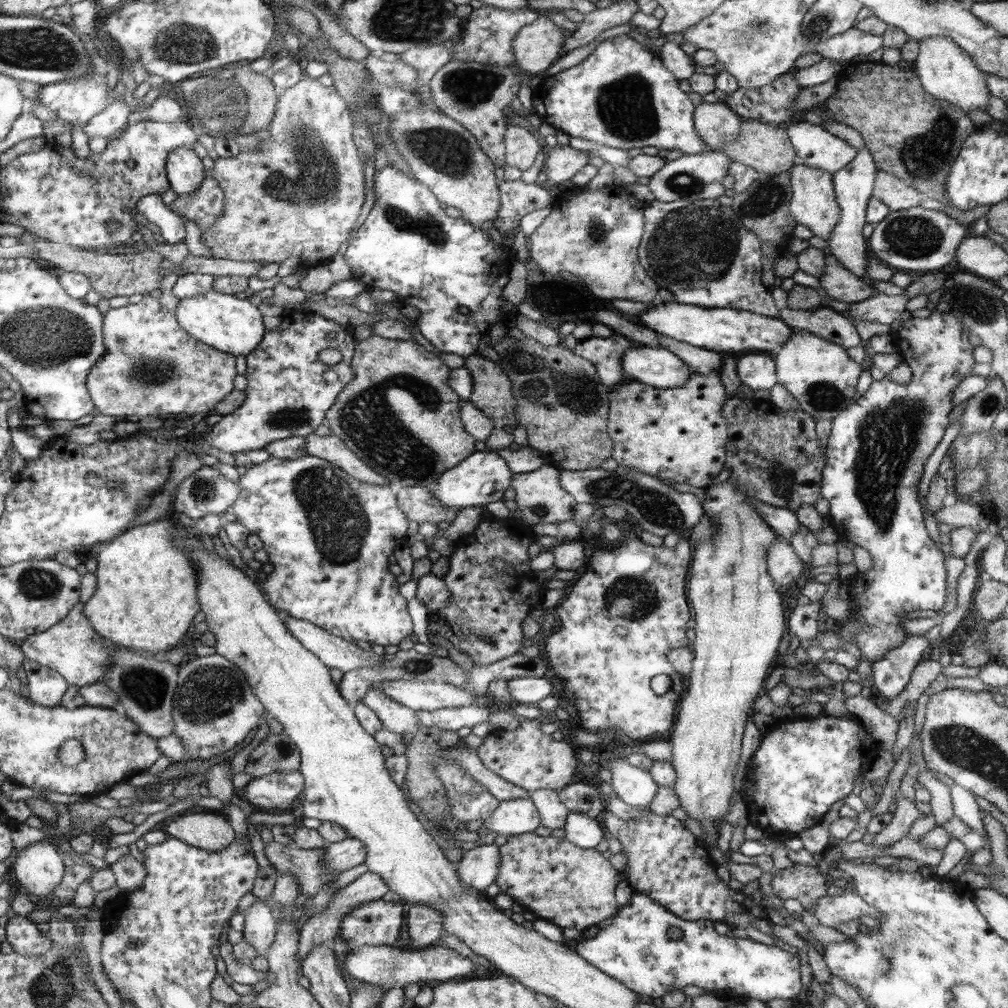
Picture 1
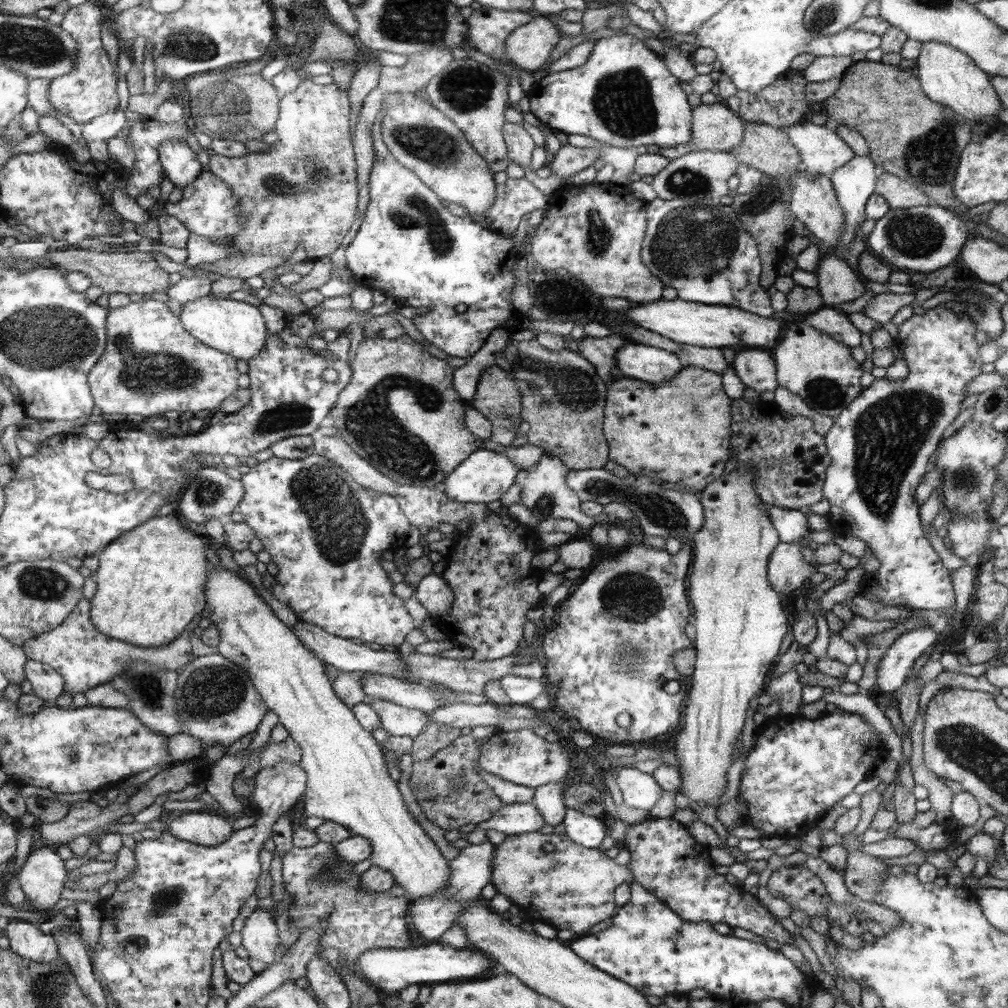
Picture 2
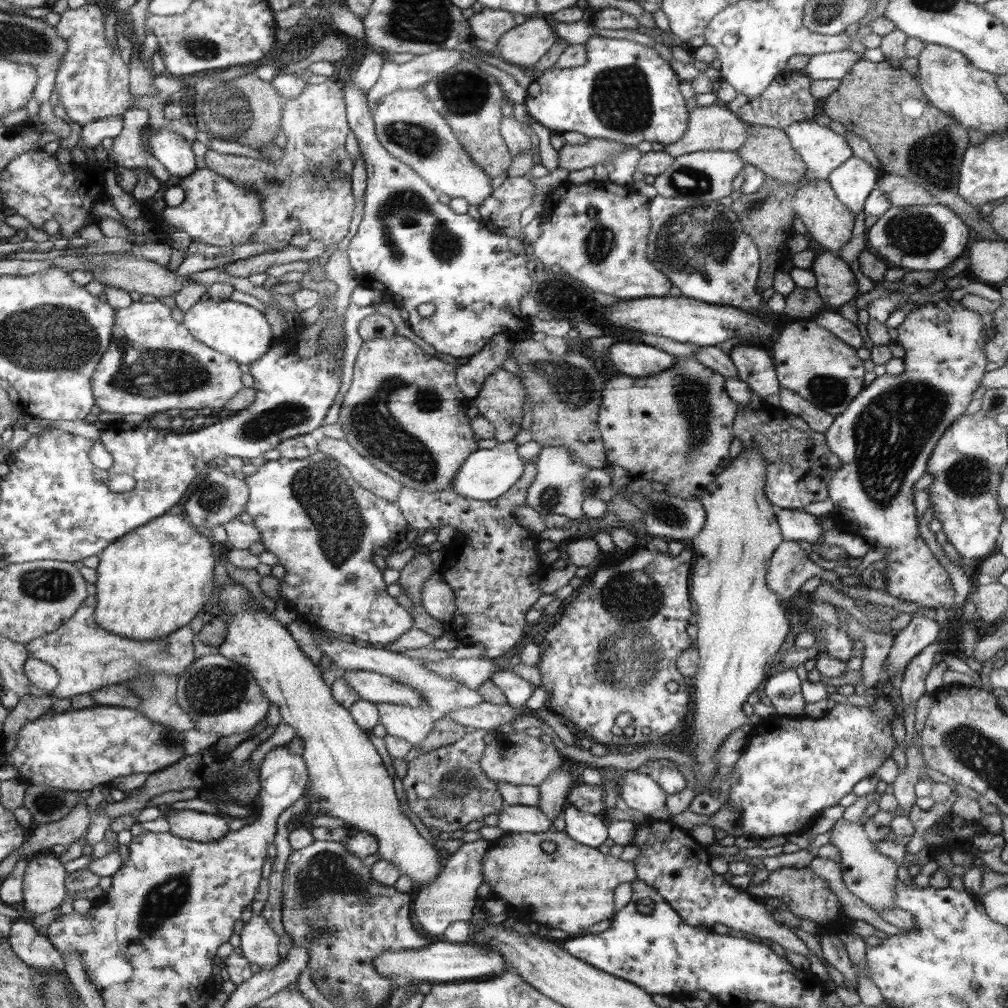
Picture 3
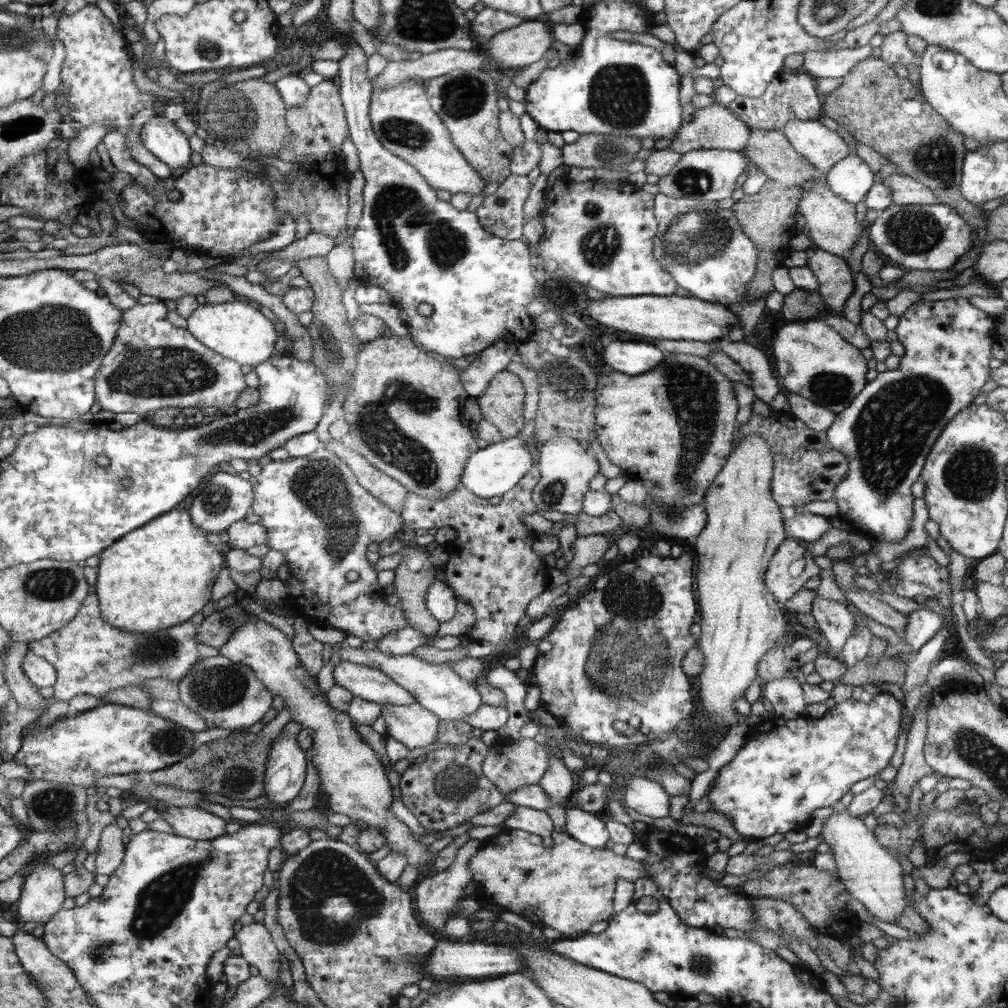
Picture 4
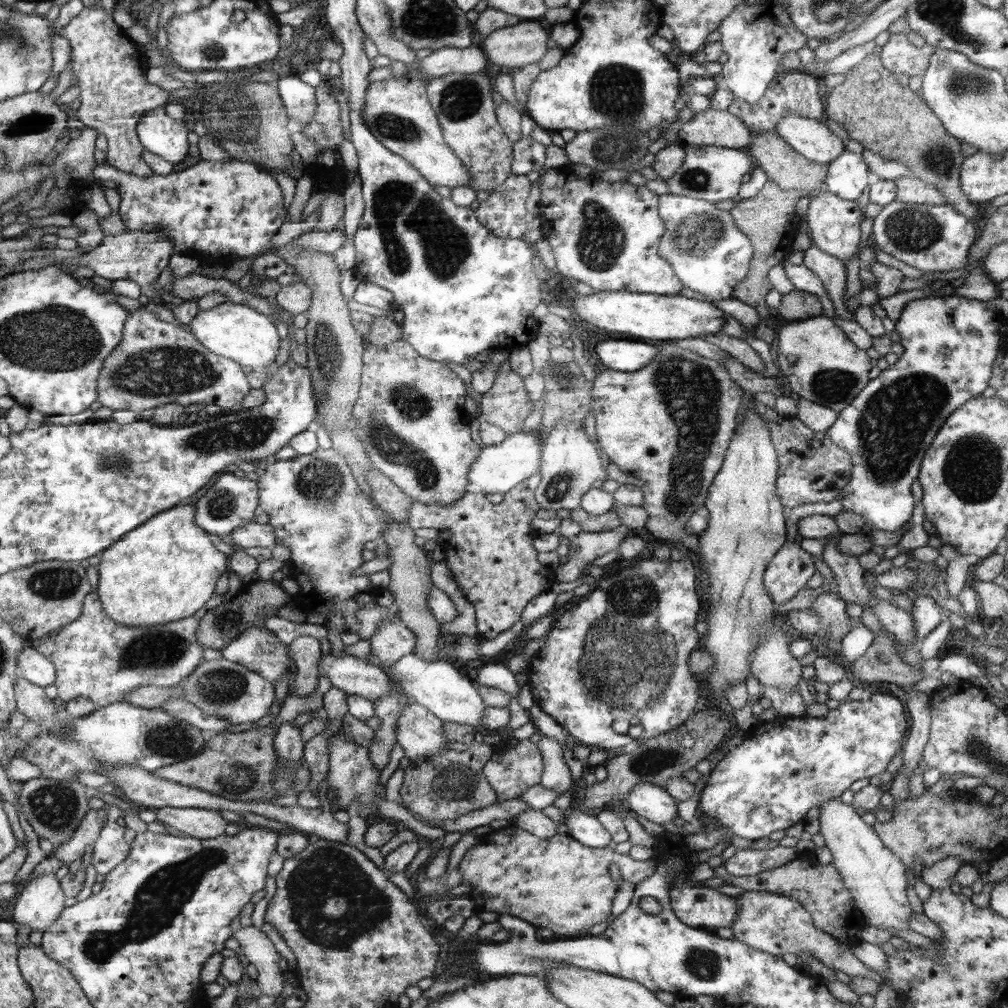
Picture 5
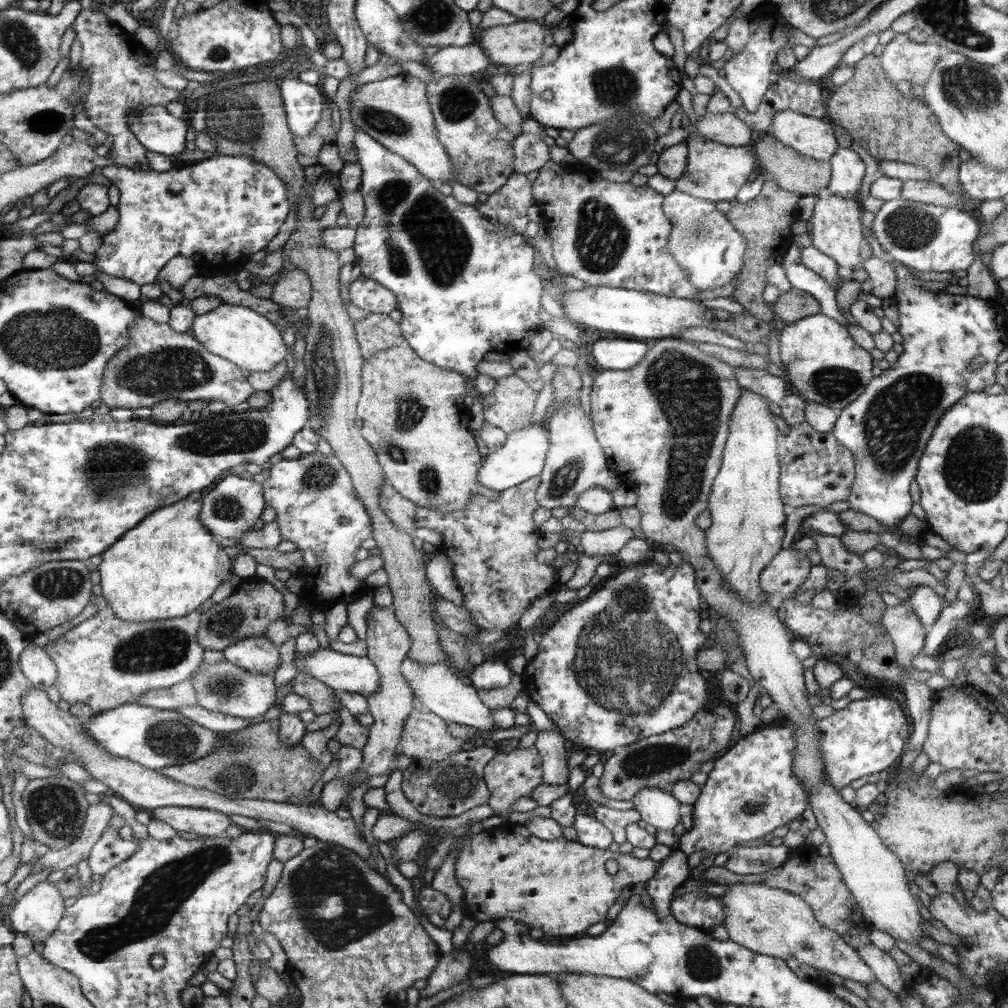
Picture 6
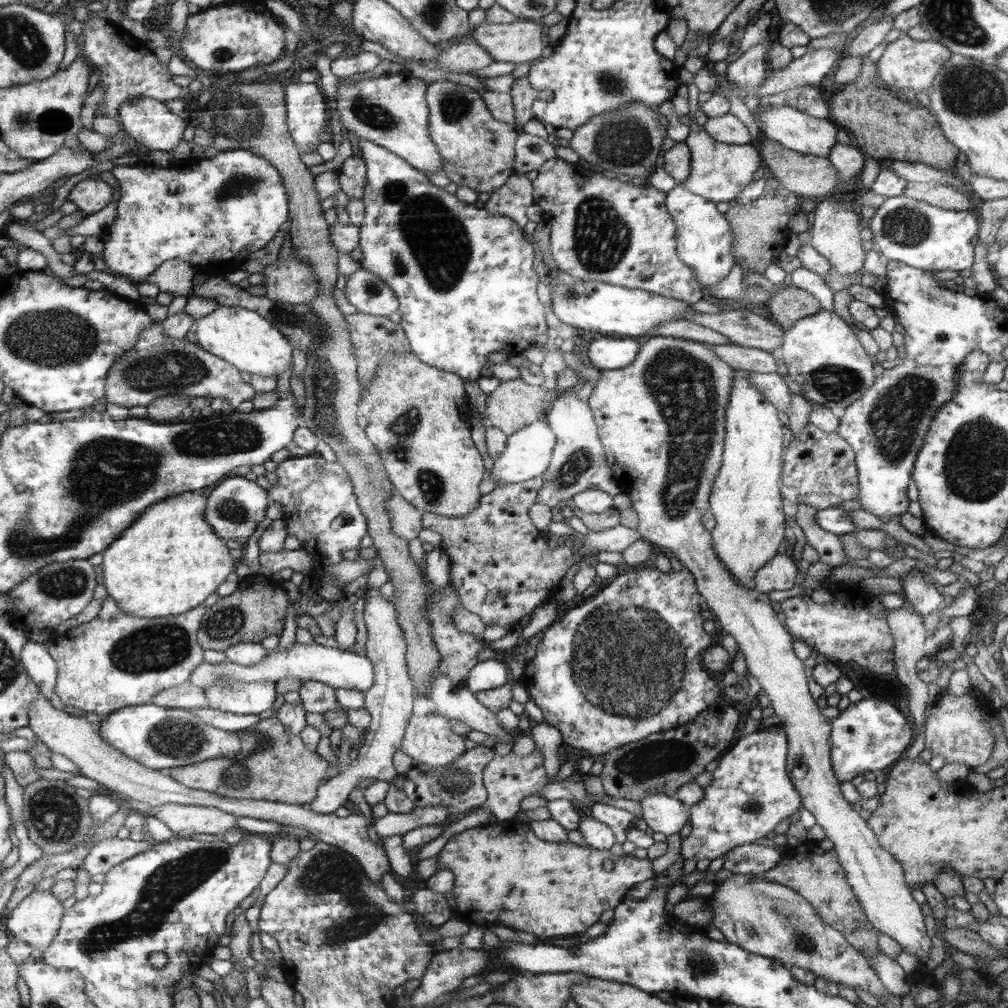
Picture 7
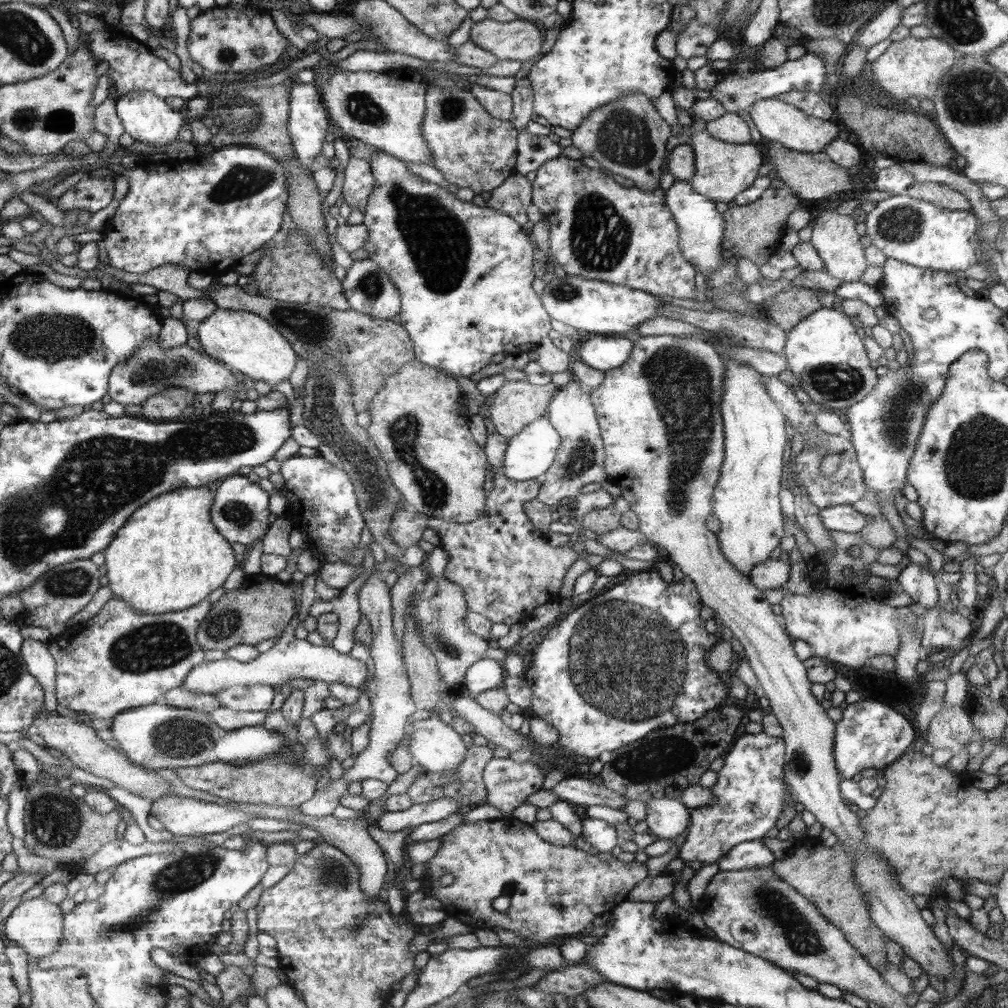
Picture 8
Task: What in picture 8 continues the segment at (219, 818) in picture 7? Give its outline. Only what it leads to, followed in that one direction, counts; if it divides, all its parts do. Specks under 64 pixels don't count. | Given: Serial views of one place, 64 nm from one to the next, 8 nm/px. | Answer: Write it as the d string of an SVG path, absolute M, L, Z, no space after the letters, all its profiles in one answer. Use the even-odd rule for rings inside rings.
M168 796L162 800L156 800L151 803L151 815L156 816L164 828L175 836L180 835L184 839L196 839L201 834L218 834L218 832L226 832L240 823L258 817L254 814L246 814L246 812L238 812L238 810L230 810L227 806L210 803L196 798Z

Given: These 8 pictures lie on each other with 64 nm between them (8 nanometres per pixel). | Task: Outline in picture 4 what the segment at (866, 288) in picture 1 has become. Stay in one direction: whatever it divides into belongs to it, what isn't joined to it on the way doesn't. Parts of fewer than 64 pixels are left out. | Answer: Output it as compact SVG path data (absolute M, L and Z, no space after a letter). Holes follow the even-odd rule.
M812 248L809 250L808 264L806 266L816 274L820 284L817 291L827 304L829 311L843 315L844 303L850 298L855 288L854 276L852 276L852 271L850 271L846 259L818 248Z

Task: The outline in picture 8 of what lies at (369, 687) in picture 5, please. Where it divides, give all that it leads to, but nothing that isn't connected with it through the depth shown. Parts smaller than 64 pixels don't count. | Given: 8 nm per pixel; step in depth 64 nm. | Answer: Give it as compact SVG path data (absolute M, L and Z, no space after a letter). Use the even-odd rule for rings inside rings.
M295 599L296 613L286 626L283 634L276 639L274 646L264 652L259 653L259 658L252 662L240 662L226 656L224 659L214 661L204 661L195 666L190 674L184 679L182 687L194 692L204 694L214 694L218 691L228 690L232 685L270 685L278 686L287 680L294 678L310 678L317 681L324 681L328 684L340 682L354 688L360 688L361 684L368 678L366 663L359 659L350 657L349 654L340 653L329 645L314 645L306 639L295 636L295 630L299 624L298 611L300 610L301 599Z

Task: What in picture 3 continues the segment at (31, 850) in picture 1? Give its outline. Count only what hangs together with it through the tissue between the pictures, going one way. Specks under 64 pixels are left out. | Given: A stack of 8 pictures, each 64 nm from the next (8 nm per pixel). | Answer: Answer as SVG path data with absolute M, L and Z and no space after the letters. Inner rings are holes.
M40 852L31 857L22 877L23 909L18 919L33 919L60 906L66 896L64 880L68 875L56 854Z

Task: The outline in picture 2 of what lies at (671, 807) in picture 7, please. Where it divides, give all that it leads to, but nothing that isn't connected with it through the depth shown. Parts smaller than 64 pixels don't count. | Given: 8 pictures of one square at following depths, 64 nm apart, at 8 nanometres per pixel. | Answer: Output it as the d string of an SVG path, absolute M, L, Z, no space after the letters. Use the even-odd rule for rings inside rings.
M631 765L617 767L616 784L622 791L624 803L632 810L642 808L650 811L661 797L663 787L650 774Z

